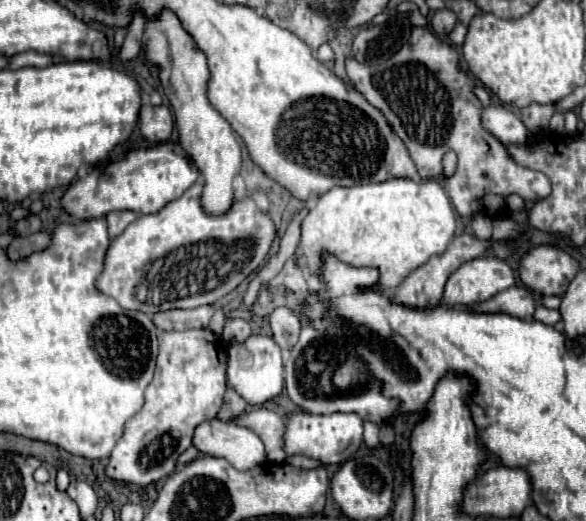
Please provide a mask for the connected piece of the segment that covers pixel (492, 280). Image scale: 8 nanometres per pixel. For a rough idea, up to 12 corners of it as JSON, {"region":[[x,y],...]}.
{"region":[[498,257],[462,263],[446,281],[446,305],[474,305],[514,285]]}

